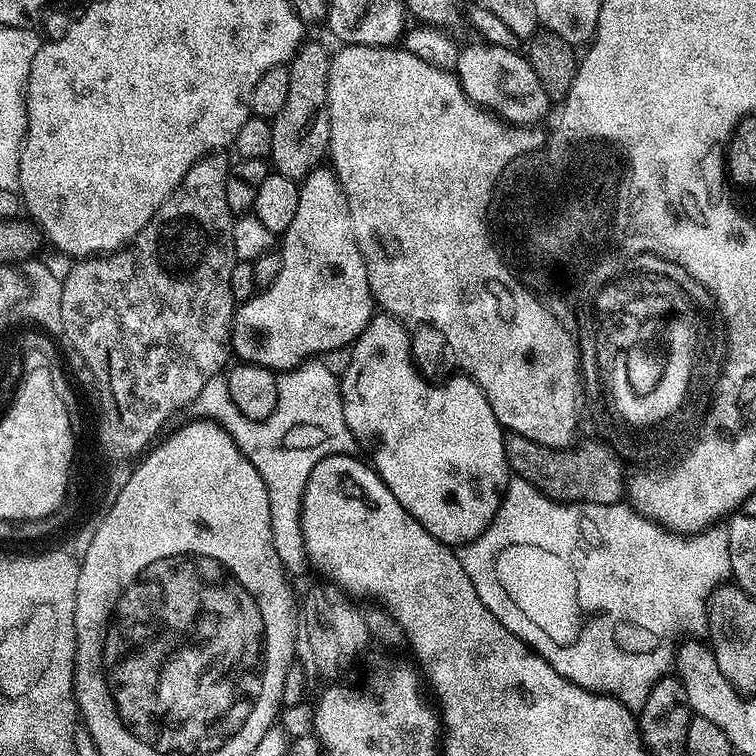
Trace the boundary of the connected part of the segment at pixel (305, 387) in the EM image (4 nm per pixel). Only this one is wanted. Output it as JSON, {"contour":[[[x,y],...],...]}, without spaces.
{"contour":[[[309,358],[295,368],[279,373],[276,381],[278,386],[278,402],[274,410],[265,420],[251,420],[234,406],[228,393],[228,381],[223,375],[210,378],[206,386],[202,386],[202,394],[198,394],[194,405],[195,415],[216,421],[220,427],[230,434],[230,438],[238,446],[238,450],[262,474],[262,482],[266,482],[266,494],[270,498],[270,530],[274,538],[274,551],[278,553],[278,562],[282,562],[284,571],[289,577],[296,578],[304,571],[309,571],[308,555],[302,538],[302,522],[300,521],[300,503],[304,497],[304,487],[310,478],[310,470],[322,458],[352,454],[357,451],[356,439],[350,434],[350,426],[346,426],[346,414],[342,414],[342,398],[340,397],[340,381],[338,376],[326,370],[319,359]]]}

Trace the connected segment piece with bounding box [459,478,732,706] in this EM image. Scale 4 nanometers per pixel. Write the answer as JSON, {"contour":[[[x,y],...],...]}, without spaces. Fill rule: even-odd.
{"contour":[[[519,478],[509,479],[498,514],[474,543],[463,545],[459,557],[466,574],[470,574],[470,582],[474,582],[474,590],[478,590],[478,598],[482,598],[482,606],[486,606],[486,610],[490,610],[490,614],[494,614],[494,618],[498,618],[498,622],[506,626],[506,630],[513,632],[523,644],[533,648],[542,659],[550,662],[550,666],[554,666],[554,670],[558,670],[562,678],[566,678],[572,684],[577,684],[580,688],[585,688],[588,692],[613,696],[629,706],[644,704],[656,681],[662,674],[669,671],[669,653],[667,656],[664,652],[648,652],[652,644],[658,643],[660,636],[676,636],[679,632],[696,634],[699,628],[701,631],[708,618],[708,597],[732,574],[727,527],[712,526],[703,534],[683,538],[681,535],[661,528],[655,521],[641,516],[627,503],[561,504],[549,496],[543,496],[534,484]]]}

